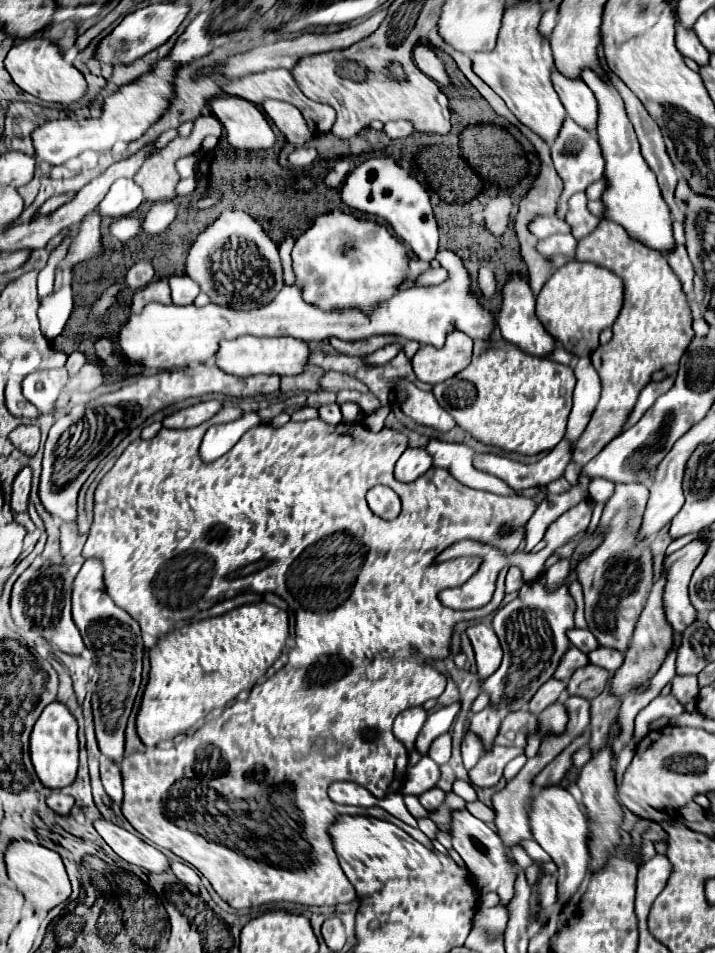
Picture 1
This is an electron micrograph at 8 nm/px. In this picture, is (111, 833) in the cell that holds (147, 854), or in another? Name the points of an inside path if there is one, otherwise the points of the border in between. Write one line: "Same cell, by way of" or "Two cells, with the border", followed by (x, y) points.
Same cell, by way of (136, 853)

